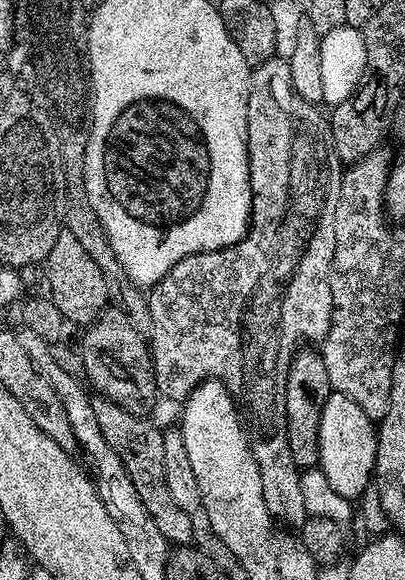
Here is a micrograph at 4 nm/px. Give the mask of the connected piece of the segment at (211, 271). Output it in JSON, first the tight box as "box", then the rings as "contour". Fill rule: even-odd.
{"box":[147,56,343,528],"contour":[[[274,56],[268,58],[262,66],[252,71],[249,79],[249,99],[247,100],[247,173],[251,192],[253,193],[253,213],[249,219],[249,231],[241,241],[222,250],[212,250],[202,254],[192,254],[175,264],[161,282],[148,291],[147,301],[151,312],[151,353],[153,370],[157,374],[157,393],[162,399],[174,398],[177,404],[184,403],[193,389],[200,382],[216,380],[229,390],[229,395],[237,403],[237,413],[245,425],[245,435],[249,441],[251,452],[259,464],[259,476],[263,480],[263,504],[267,504],[267,512],[282,527],[299,528],[311,515],[307,512],[307,504],[303,504],[303,488],[301,487],[302,471],[291,460],[291,452],[287,448],[287,416],[285,415],[285,385],[287,372],[291,368],[291,360],[297,353],[304,338],[323,340],[329,331],[333,315],[333,257],[335,256],[335,204],[339,200],[343,163],[333,151],[333,134],[329,131],[329,118],[317,111],[316,105],[304,102],[295,92],[291,84],[291,68],[284,58]]]}

